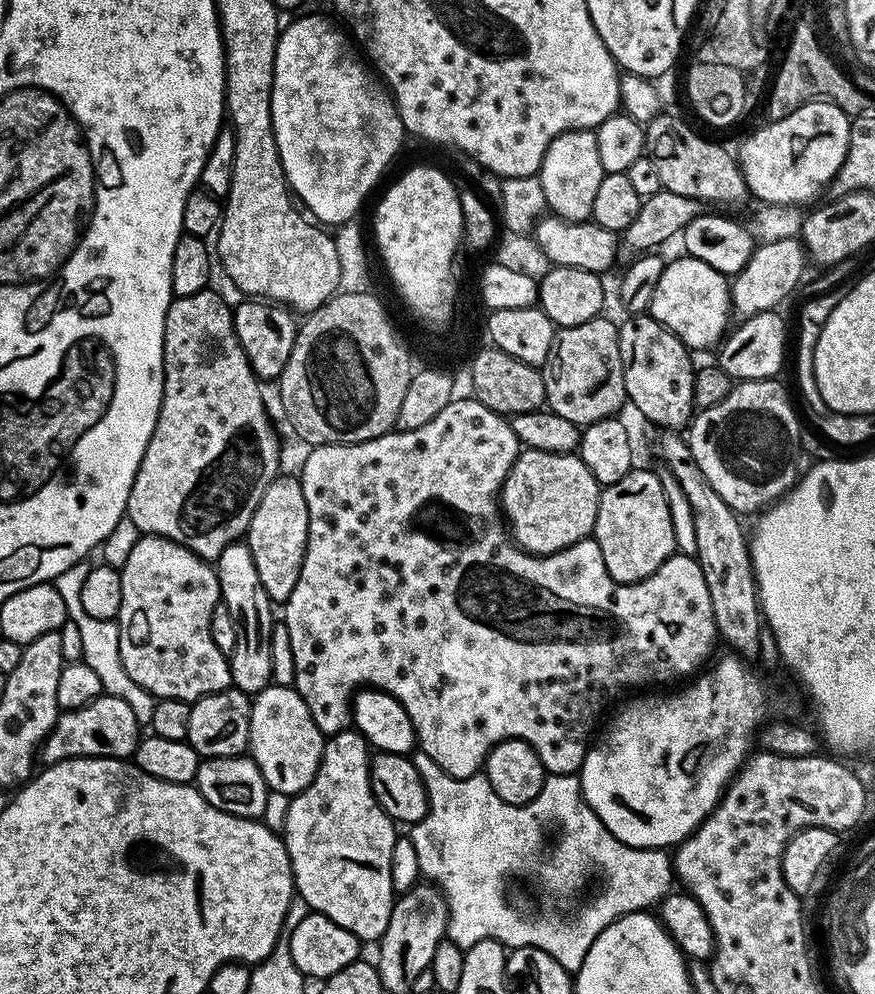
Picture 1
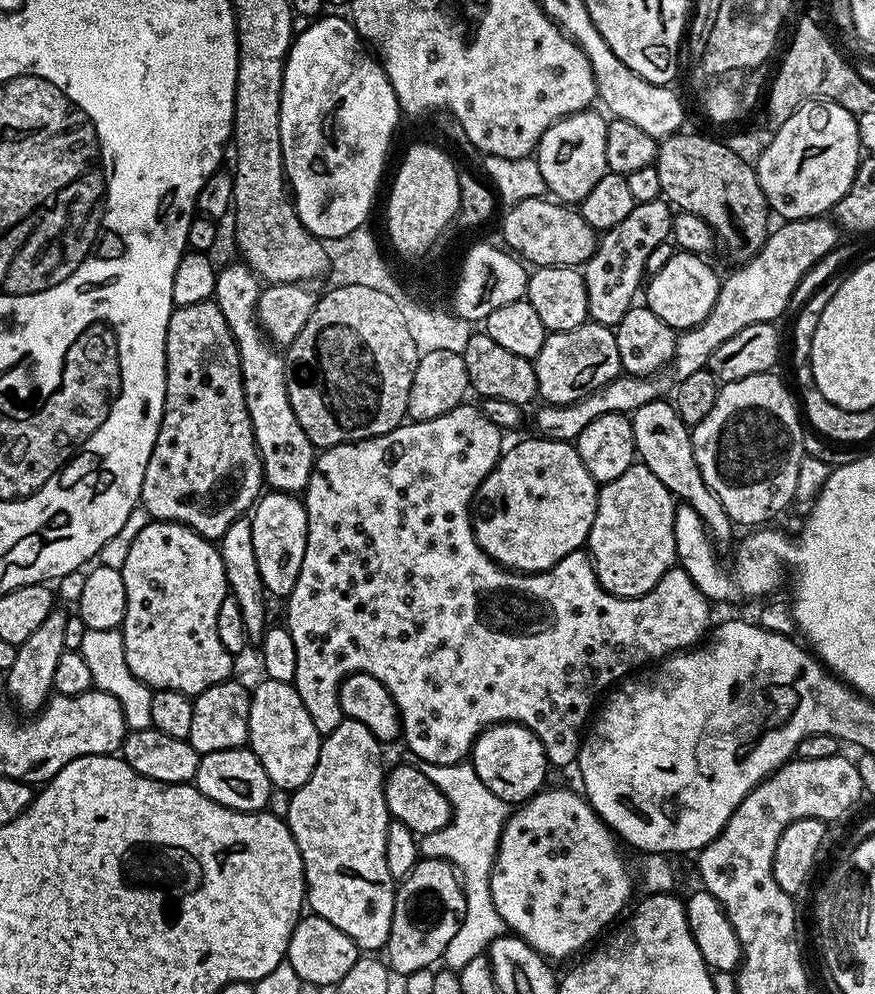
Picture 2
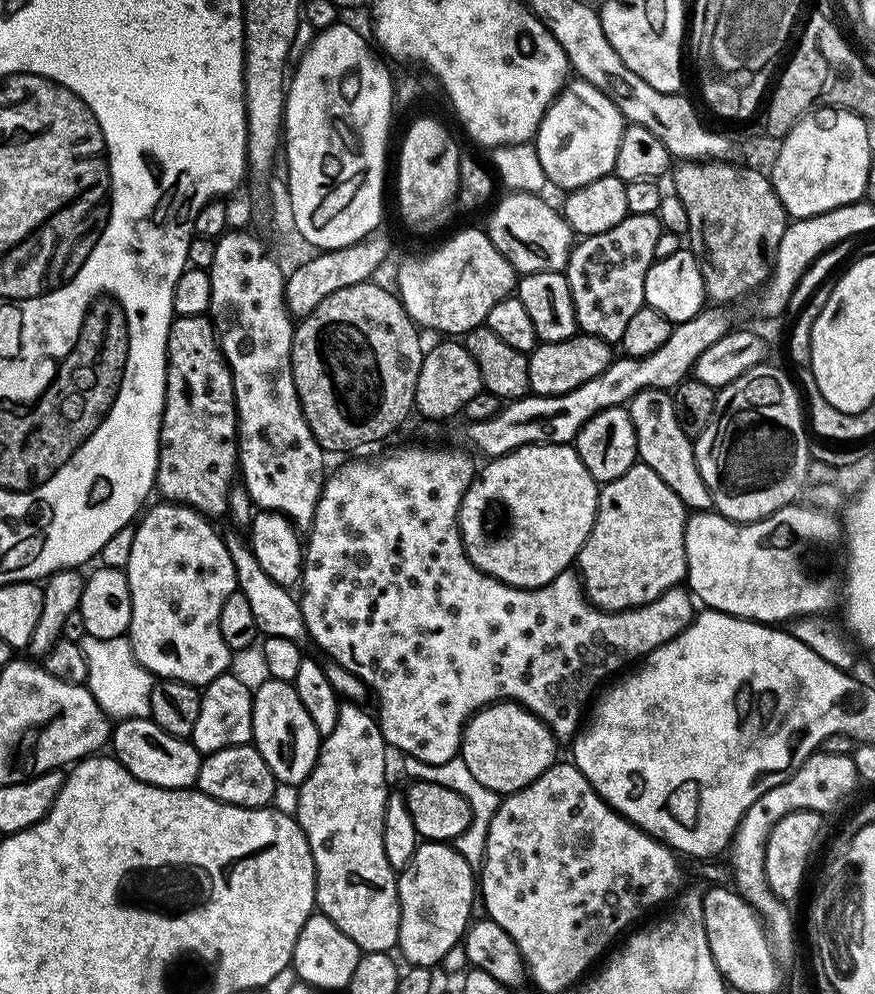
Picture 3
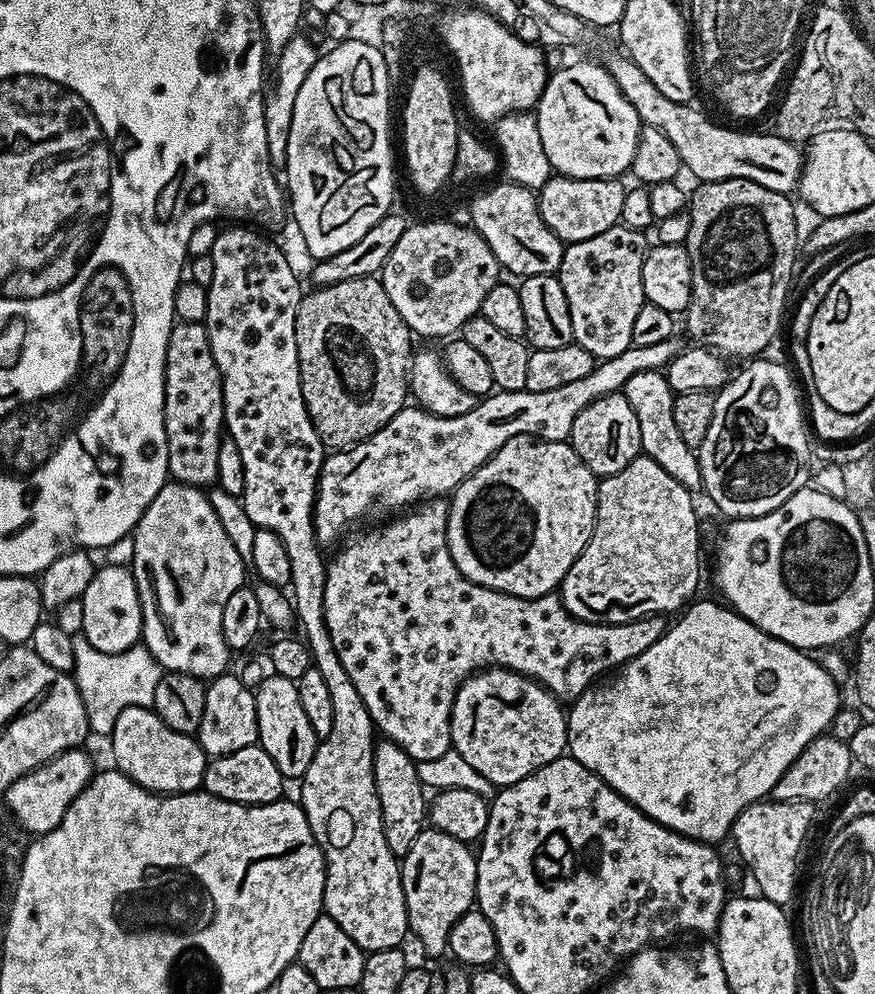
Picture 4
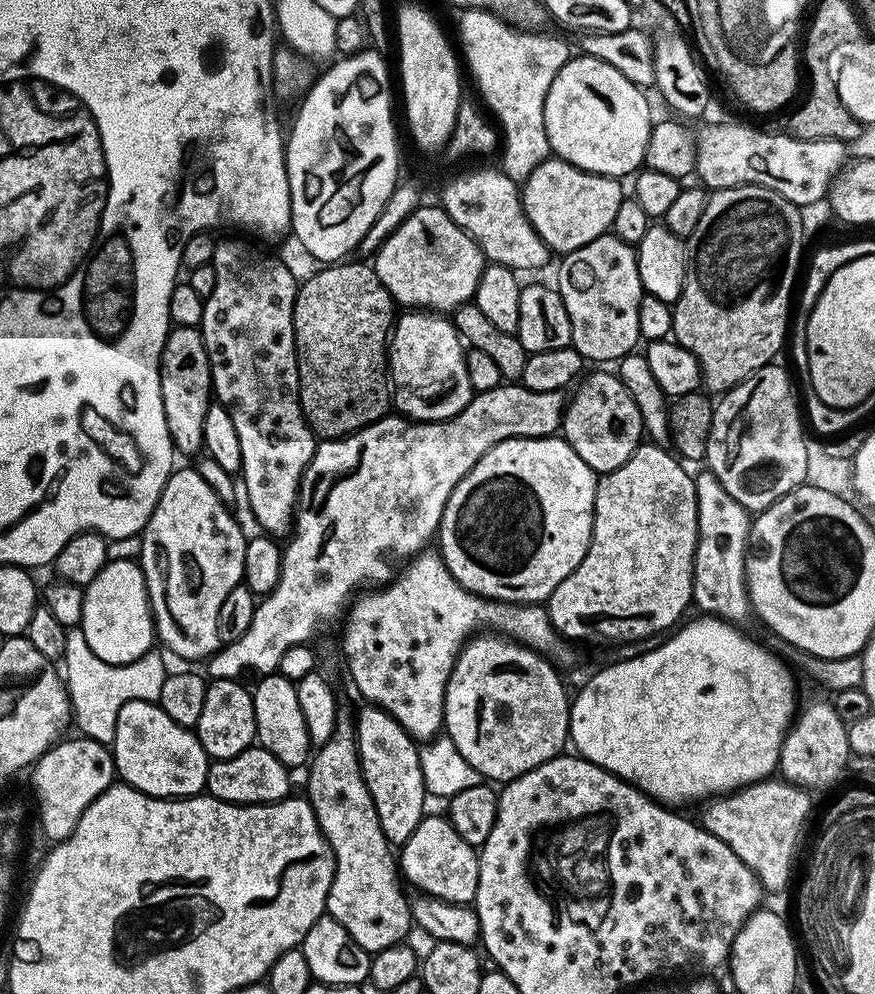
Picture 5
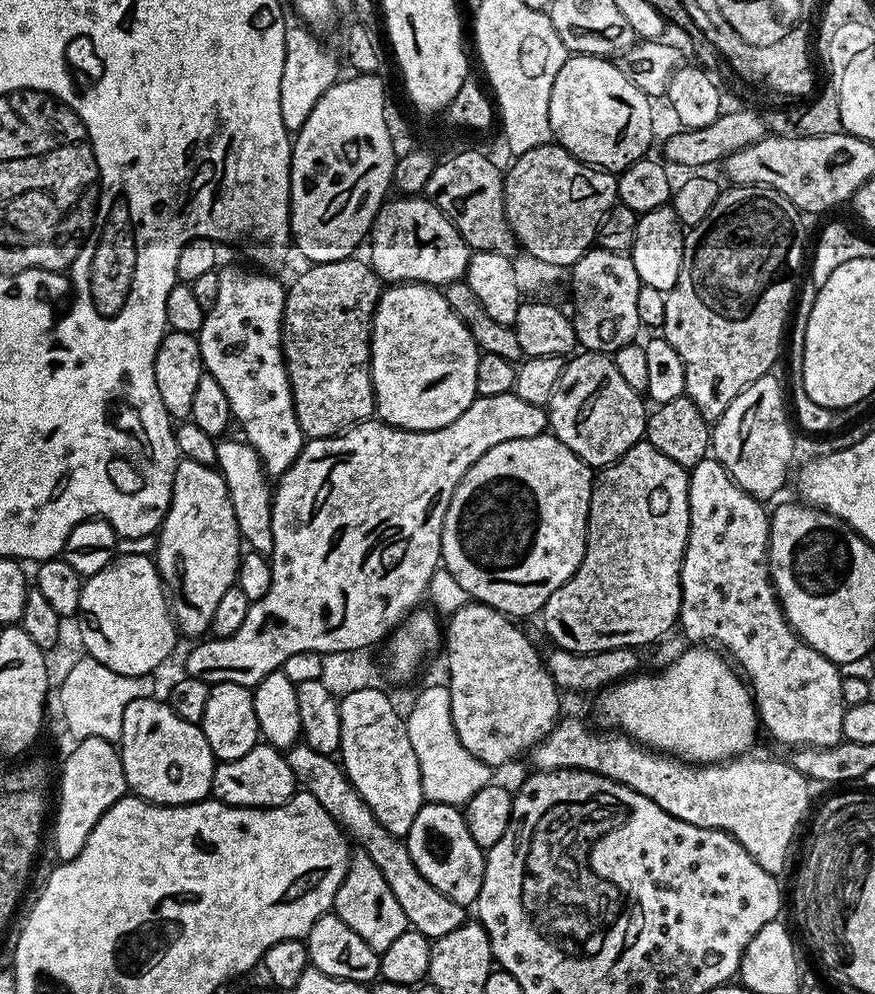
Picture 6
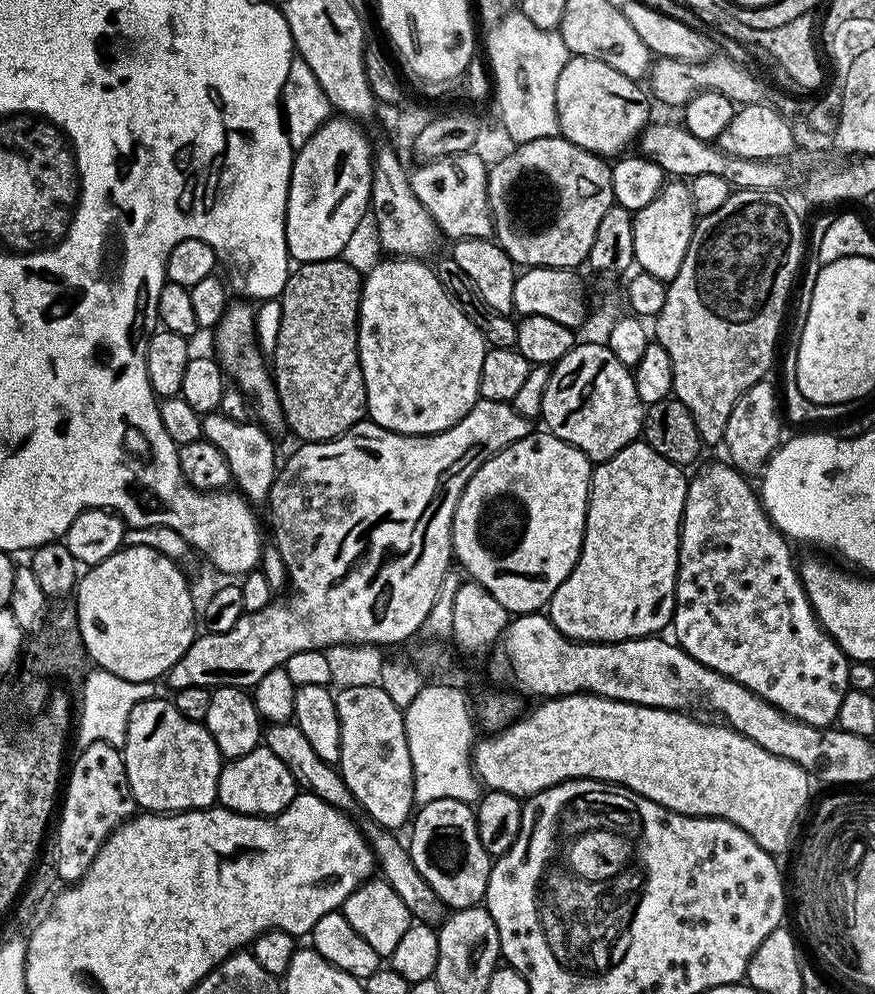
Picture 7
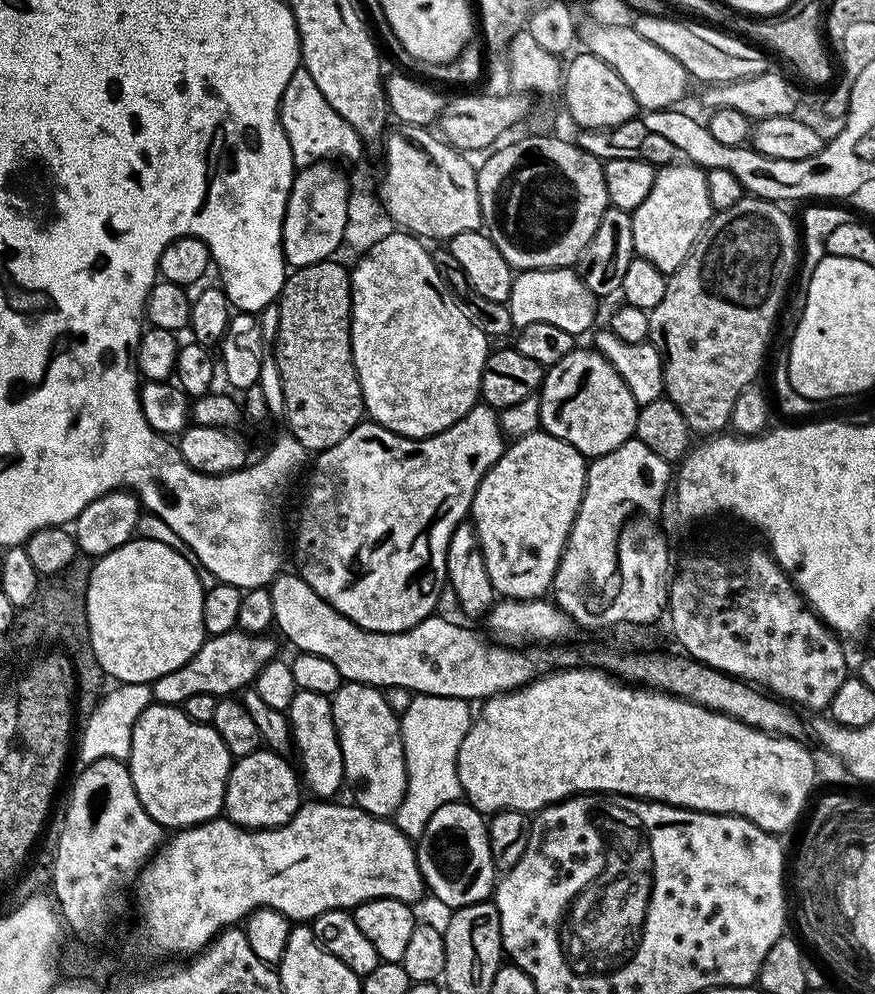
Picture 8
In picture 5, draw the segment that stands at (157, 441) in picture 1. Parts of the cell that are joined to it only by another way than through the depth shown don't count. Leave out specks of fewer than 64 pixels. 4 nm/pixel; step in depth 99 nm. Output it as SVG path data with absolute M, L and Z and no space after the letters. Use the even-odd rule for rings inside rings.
M173 327L169 331L160 355L160 385L173 449L179 455L181 452L184 456L195 457L203 449L202 422L206 420L208 405L214 400L212 371L204 345L204 333L199 328Z

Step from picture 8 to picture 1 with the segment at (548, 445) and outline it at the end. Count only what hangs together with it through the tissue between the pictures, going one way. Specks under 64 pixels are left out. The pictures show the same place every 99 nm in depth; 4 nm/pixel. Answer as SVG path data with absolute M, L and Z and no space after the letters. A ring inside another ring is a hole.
M533 448L521 451L500 487L498 503L510 535L519 547L534 556L549 556L574 542L589 539L596 527L602 486L576 454L554 454Z

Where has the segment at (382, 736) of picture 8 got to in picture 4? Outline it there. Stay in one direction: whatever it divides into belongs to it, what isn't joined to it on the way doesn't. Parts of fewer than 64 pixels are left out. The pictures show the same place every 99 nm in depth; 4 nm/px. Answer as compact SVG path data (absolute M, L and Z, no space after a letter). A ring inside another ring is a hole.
M387 738L375 745L372 754L372 769L376 779L376 793L380 803L380 813L384 819L384 837L390 850L398 858L403 858L414 846L414 838L426 828L425 785L420 783L420 769L417 761L406 755L403 748Z

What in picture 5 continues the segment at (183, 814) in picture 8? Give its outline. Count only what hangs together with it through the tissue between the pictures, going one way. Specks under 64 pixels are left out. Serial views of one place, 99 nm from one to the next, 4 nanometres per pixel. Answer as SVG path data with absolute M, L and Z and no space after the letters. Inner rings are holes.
M131 700L118 710L116 723L116 737L110 745L110 751L116 761L116 771L119 779L147 796L161 798L187 798L198 796L205 791L208 783L208 765L210 757L208 751L200 745L200 739L195 731L183 728L170 714L161 710L159 703L151 700Z

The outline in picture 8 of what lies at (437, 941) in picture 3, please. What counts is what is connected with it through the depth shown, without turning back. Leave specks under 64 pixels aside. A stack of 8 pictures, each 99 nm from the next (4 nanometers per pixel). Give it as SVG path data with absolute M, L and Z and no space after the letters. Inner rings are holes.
M455 800L434 810L416 844L416 857L427 891L433 892L448 910L489 899L498 883L485 817L467 802Z

